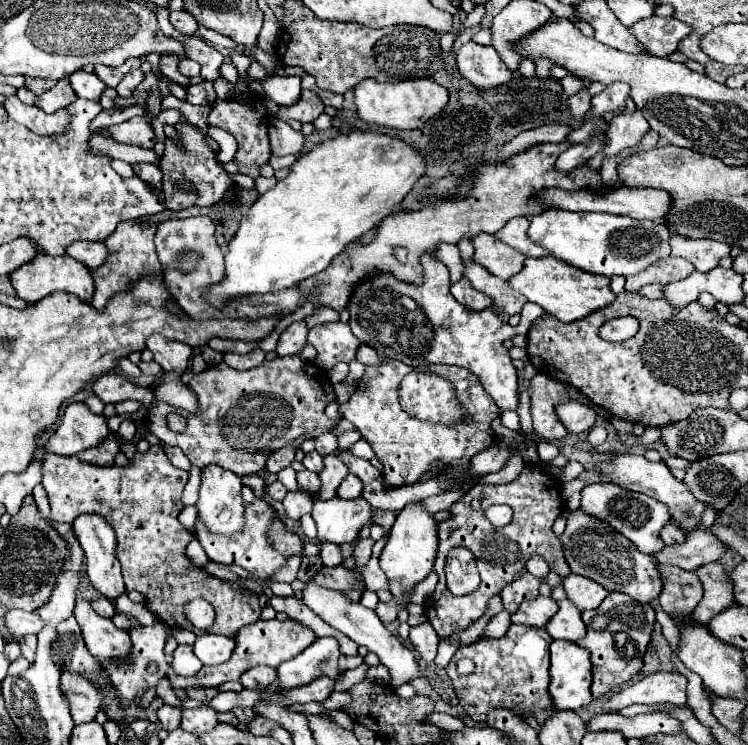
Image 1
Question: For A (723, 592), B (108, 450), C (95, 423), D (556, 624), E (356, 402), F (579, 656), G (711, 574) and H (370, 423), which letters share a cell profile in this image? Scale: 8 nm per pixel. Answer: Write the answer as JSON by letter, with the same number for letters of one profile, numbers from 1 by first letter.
{"A":1,"B":2,"C":3,"D":4,"E":5,"F":6,"G":1,"H":5}

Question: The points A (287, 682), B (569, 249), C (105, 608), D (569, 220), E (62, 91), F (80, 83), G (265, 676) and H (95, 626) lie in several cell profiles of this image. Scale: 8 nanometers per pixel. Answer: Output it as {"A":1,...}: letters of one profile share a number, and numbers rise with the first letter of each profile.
{"A":1,"B":2,"C":3,"D":2,"E":4,"F":5,"G":6,"H":7}

